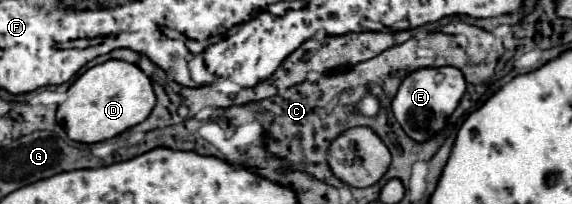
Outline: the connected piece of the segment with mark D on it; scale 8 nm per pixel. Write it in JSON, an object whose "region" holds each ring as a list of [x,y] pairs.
{"region":[[[108,60],[88,68],[66,92],[66,102],[58,106],[58,122],[74,142],[92,144],[114,138],[124,130],[146,120],[156,104],[150,78],[136,66],[124,60]]]}

